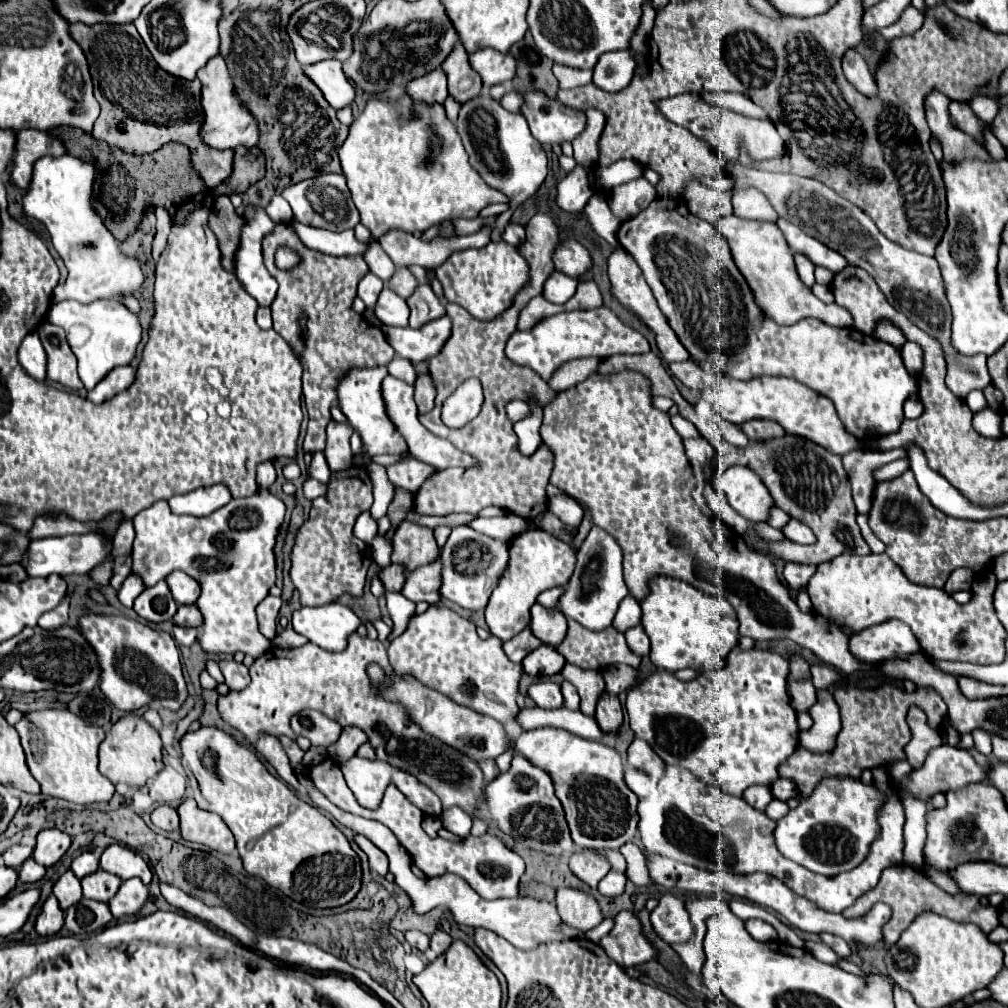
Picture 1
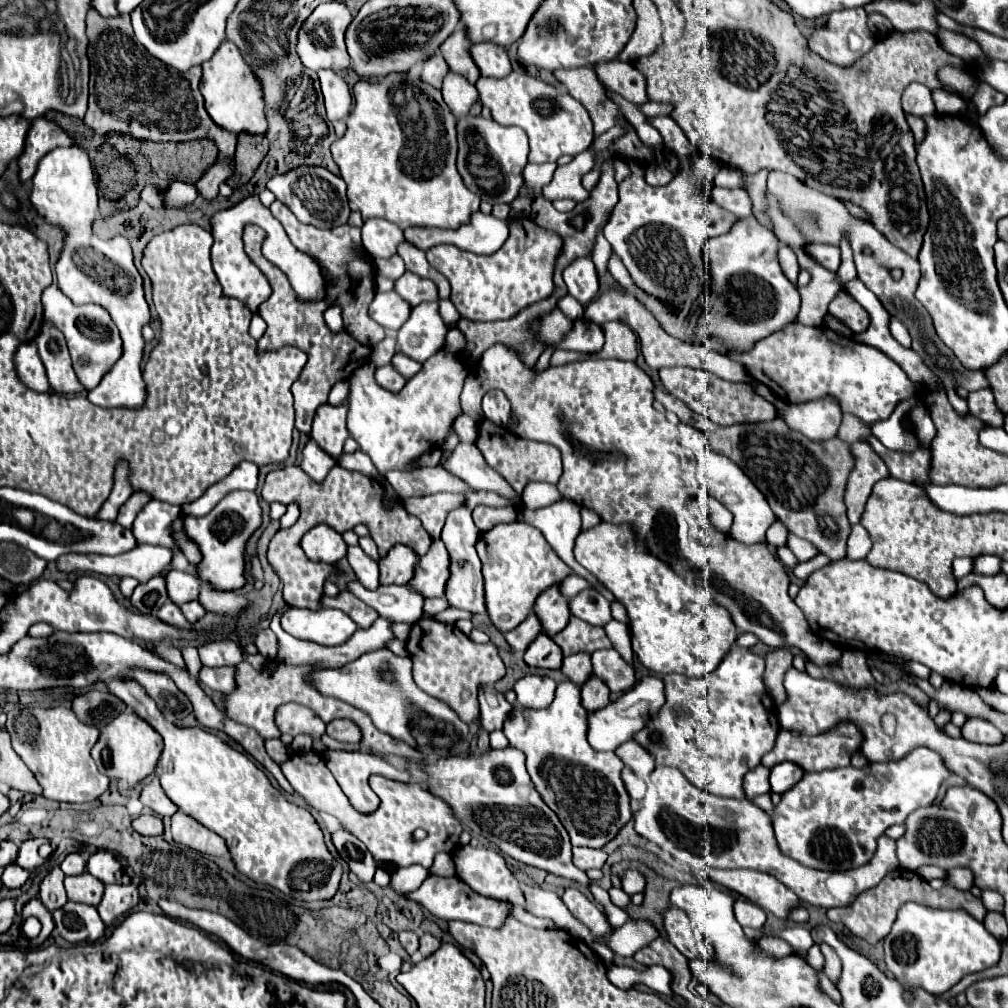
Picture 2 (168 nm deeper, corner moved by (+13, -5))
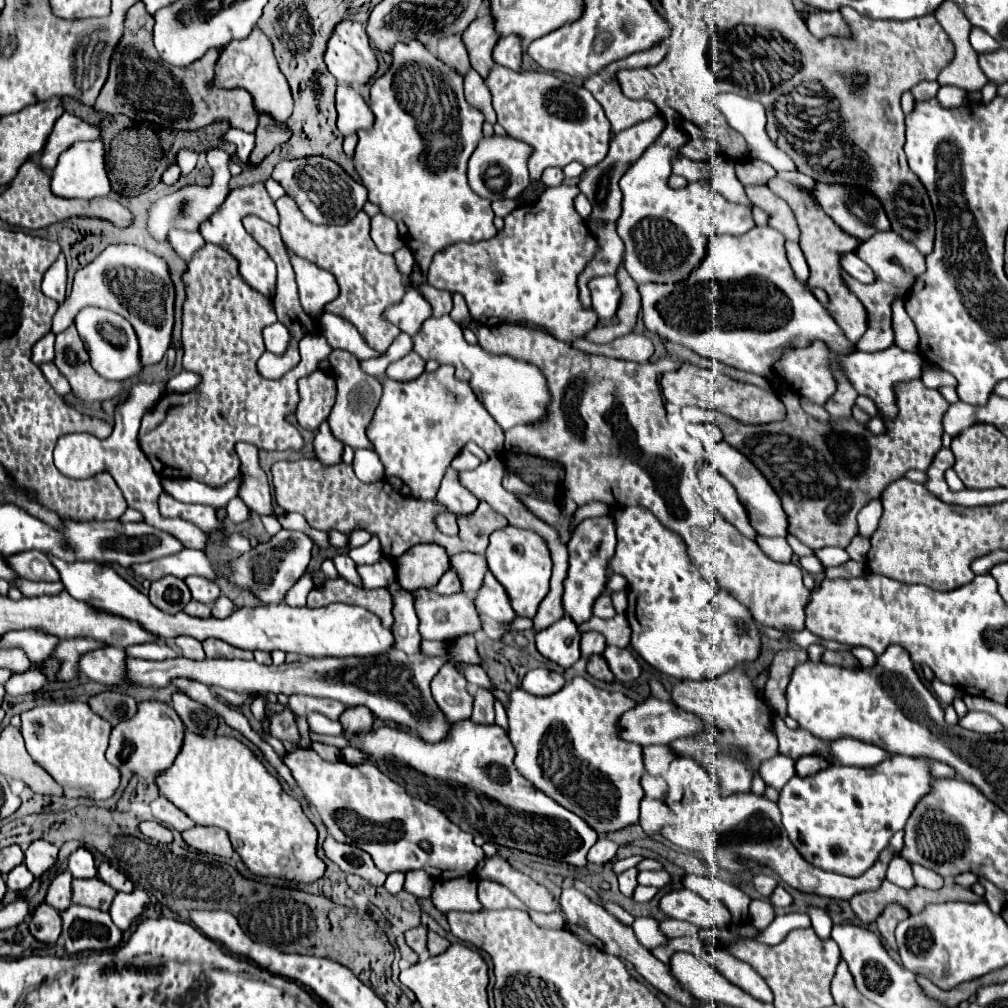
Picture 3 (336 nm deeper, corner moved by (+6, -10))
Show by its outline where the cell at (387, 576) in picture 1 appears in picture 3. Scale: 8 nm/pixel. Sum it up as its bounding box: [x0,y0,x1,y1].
[398,544,450,592]

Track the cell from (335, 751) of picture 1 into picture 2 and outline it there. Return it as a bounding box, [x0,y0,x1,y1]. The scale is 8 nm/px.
[327,719,361,743]

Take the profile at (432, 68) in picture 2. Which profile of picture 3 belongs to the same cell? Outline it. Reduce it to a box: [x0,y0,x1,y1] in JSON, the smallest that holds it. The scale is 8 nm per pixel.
[436,34,470,74]

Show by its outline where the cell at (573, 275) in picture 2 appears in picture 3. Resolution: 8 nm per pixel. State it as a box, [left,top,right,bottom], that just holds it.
[590,276,622,320]

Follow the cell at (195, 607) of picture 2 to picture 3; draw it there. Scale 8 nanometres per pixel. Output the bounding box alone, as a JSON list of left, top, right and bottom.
[212,596,236,618]

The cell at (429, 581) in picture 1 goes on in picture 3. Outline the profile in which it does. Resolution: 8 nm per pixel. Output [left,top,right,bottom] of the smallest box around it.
[452,552,488,596]

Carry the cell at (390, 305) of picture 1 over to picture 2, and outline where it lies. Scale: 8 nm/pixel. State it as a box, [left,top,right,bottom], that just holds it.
[369,291,409,331]

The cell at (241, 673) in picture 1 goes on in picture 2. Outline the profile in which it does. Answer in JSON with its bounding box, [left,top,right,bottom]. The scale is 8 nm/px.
[199,641,243,667]

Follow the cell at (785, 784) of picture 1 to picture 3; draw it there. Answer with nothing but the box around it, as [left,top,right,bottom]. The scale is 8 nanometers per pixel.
[796,756,828,776]

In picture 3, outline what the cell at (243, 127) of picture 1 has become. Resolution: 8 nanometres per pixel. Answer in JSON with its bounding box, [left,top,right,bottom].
[214,28,294,122]

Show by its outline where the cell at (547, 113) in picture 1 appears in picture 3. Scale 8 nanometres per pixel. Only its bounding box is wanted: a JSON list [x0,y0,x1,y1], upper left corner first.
[484,64,612,180]

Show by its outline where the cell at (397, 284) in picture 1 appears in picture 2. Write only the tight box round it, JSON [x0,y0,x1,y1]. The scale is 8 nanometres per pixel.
[395,271,437,307]

